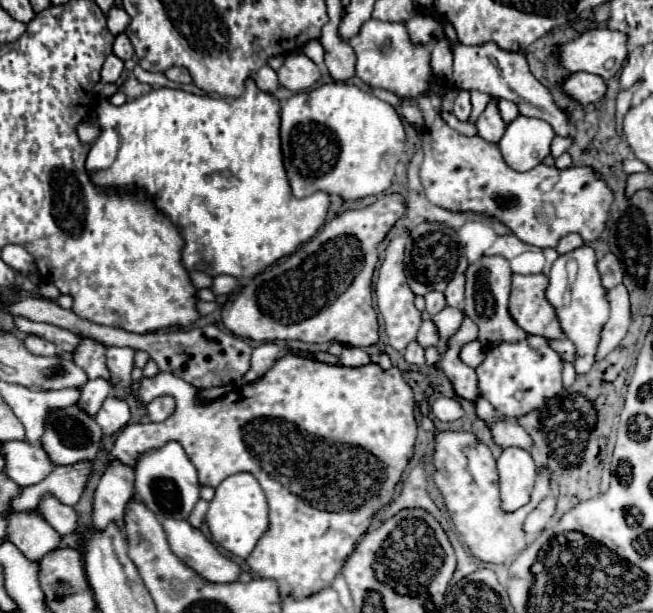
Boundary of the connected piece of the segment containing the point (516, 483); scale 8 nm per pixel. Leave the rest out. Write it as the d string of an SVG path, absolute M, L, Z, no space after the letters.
M506 447L498 457L500 493L504 511L516 511L526 505L536 481L536 465L528 451L520 447Z

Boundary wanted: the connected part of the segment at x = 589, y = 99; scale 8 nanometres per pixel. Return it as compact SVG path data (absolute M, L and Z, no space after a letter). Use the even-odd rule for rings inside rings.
M574 73L570 79L566 79L566 93L580 101L582 105L588 103L596 103L604 97L608 85L604 79L600 79L600 75L592 75L592 73Z

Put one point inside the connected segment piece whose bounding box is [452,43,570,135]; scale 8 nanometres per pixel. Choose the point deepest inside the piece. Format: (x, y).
(489, 69)

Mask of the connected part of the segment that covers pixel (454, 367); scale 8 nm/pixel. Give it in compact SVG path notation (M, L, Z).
M460 329L456 331L456 335L452 335L452 339L448 339L448 347L446 347L440 363L442 363L446 377L452 381L454 391L464 399L476 401L480 397L476 371L472 367L468 367L466 363L462 363L458 355L460 355Z

